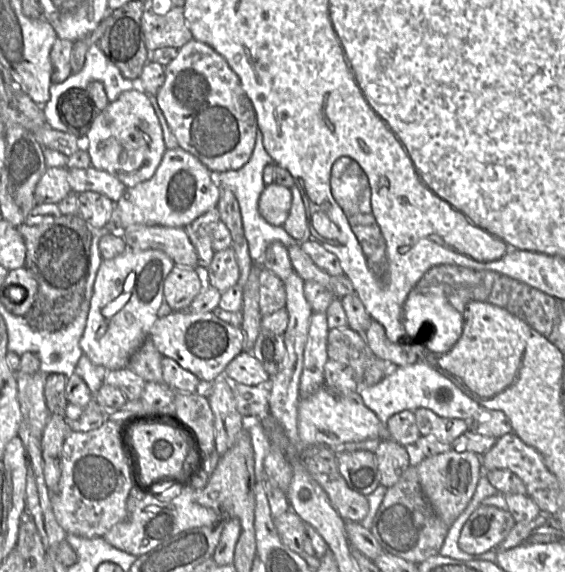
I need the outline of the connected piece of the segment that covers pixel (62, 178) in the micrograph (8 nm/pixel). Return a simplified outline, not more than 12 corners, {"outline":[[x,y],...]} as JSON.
{"outline":[[47,167],[37,204],[58,204],[72,192],[68,169]]}

